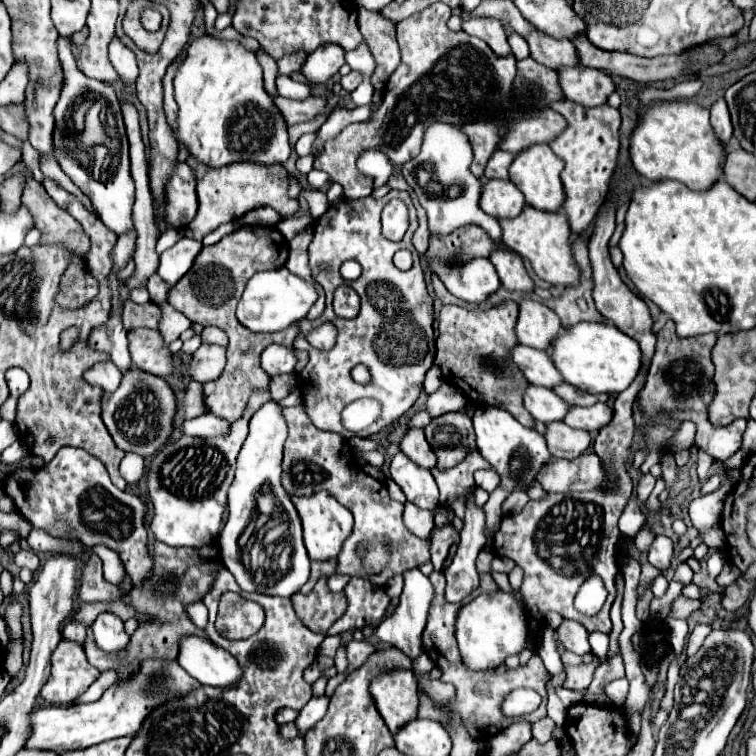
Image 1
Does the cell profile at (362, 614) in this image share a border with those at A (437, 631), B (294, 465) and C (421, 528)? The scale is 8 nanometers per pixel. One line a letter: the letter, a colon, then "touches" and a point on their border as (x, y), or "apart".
A: apart
B: touches (367, 579)
C: apart

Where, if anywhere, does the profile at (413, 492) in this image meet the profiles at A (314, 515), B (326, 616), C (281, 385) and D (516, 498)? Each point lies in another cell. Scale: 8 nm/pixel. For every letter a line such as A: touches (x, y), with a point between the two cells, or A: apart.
A: apart
B: apart
C: apart
D: apart

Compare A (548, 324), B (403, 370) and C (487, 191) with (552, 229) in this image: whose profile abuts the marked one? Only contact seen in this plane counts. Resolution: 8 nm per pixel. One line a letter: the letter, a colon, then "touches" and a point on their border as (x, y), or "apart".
A: apart
B: apart
C: touches (513, 216)

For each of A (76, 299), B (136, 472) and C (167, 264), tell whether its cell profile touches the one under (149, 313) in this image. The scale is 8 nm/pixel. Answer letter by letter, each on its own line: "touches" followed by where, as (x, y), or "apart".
A: apart
B: apart
C: apart

